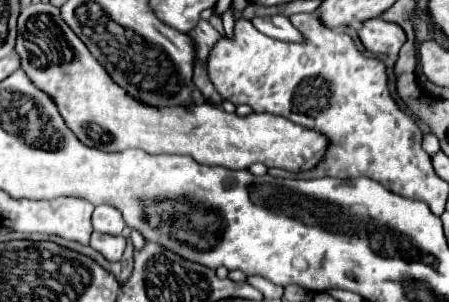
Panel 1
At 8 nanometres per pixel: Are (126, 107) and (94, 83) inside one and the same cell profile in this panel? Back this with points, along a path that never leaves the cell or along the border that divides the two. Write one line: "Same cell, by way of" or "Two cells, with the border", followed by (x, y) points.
Same cell, by way of (110, 96)

